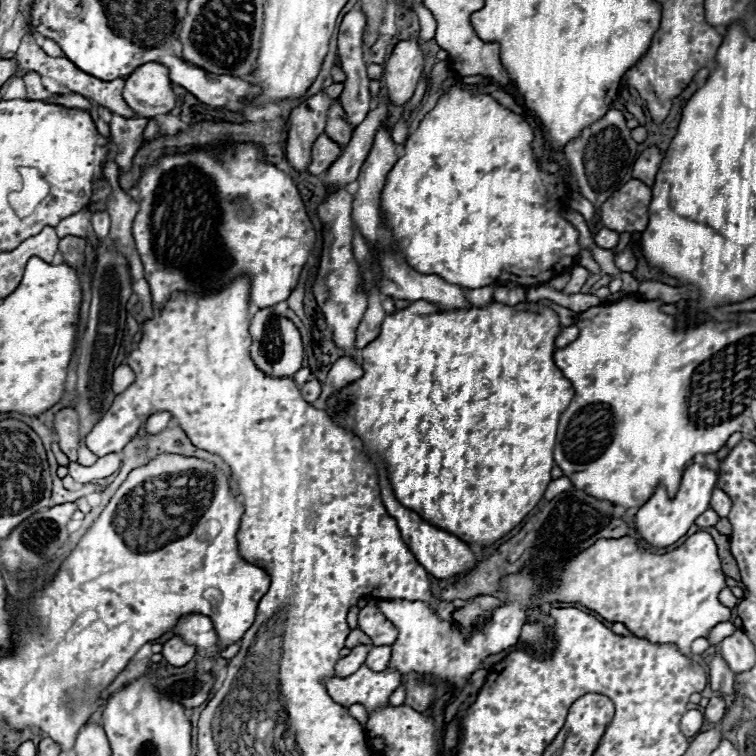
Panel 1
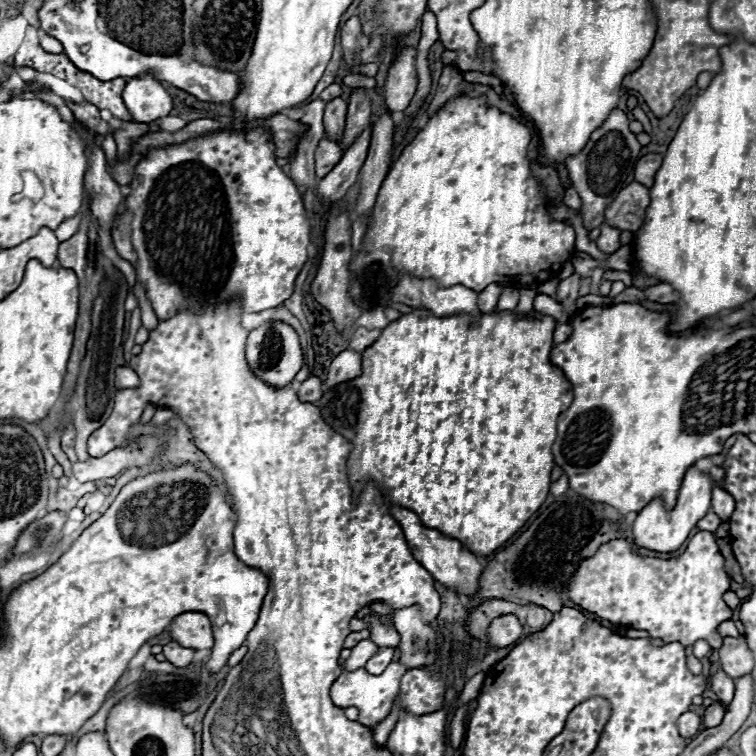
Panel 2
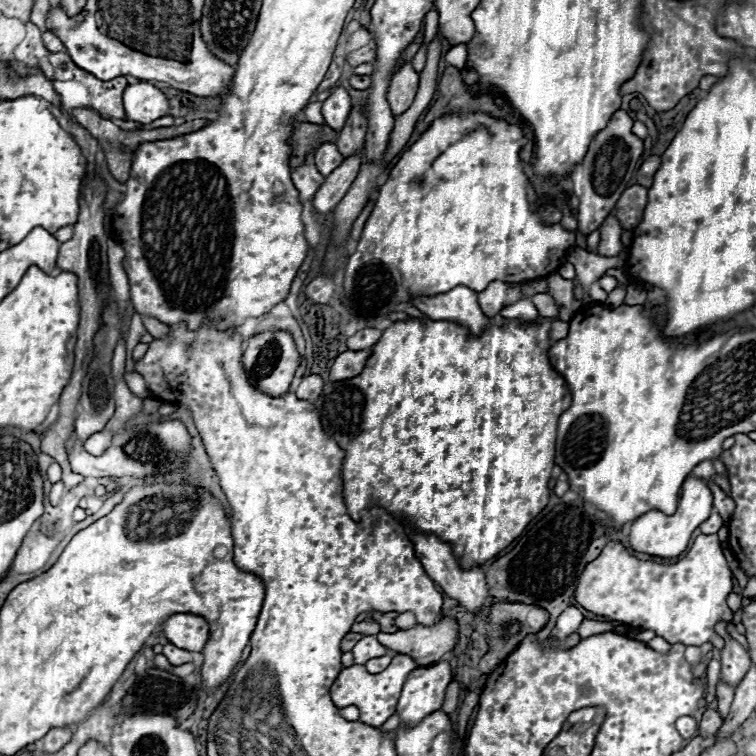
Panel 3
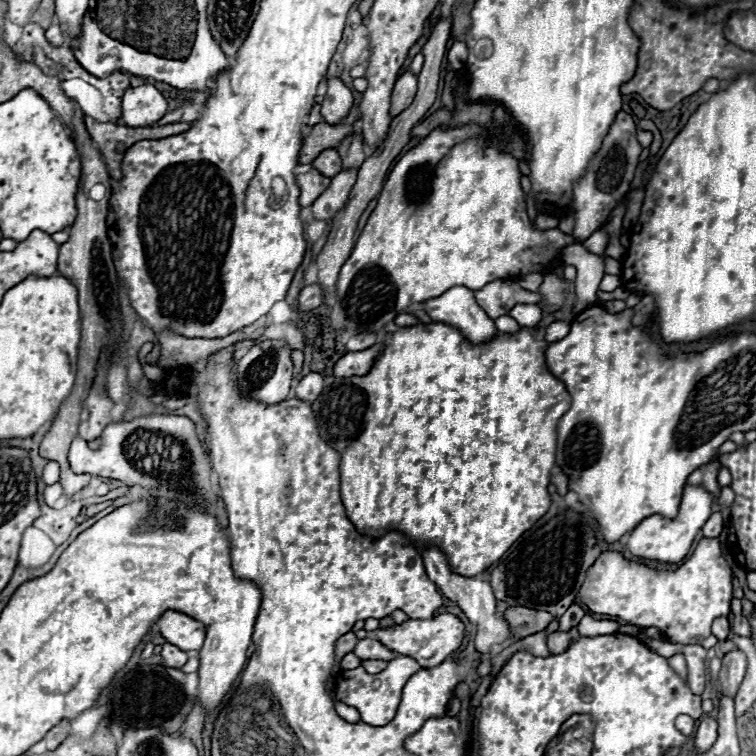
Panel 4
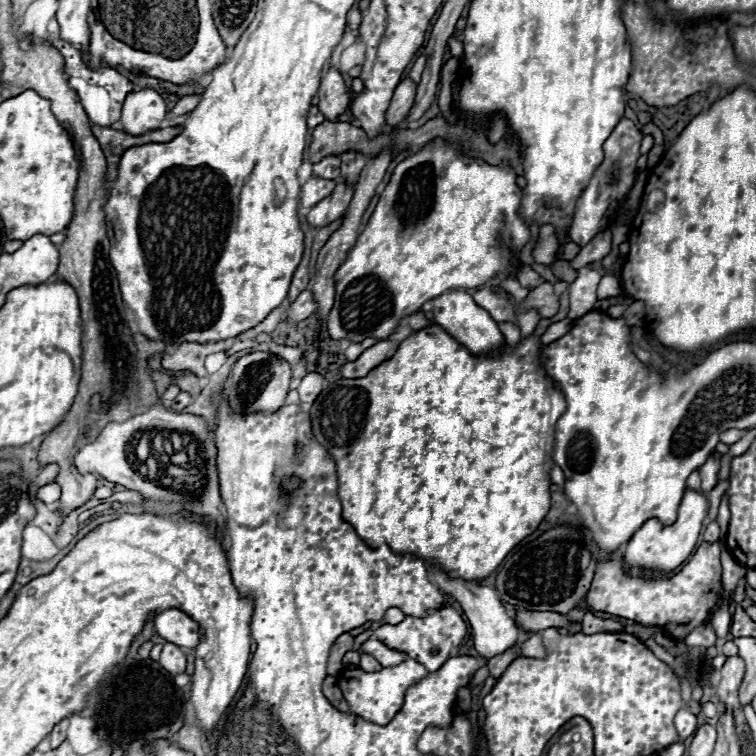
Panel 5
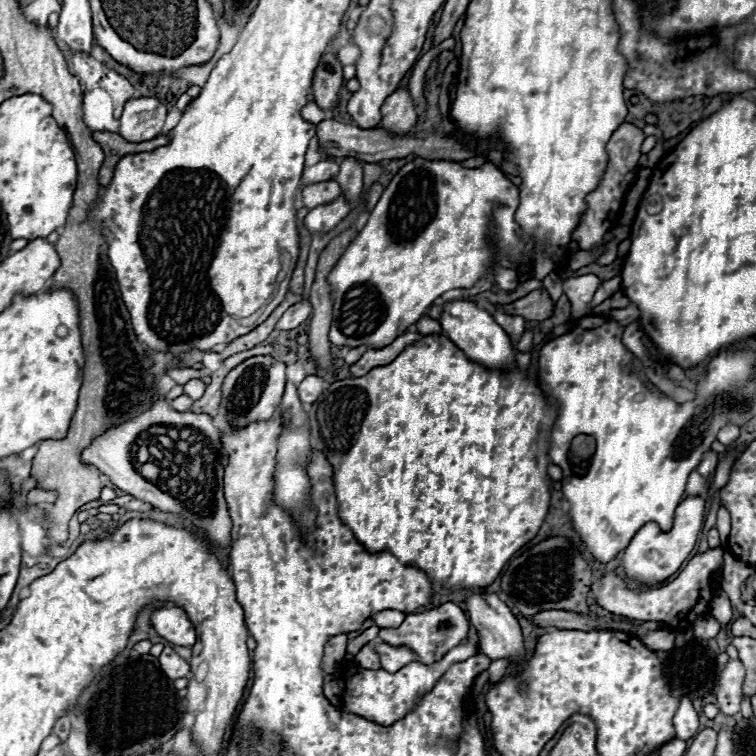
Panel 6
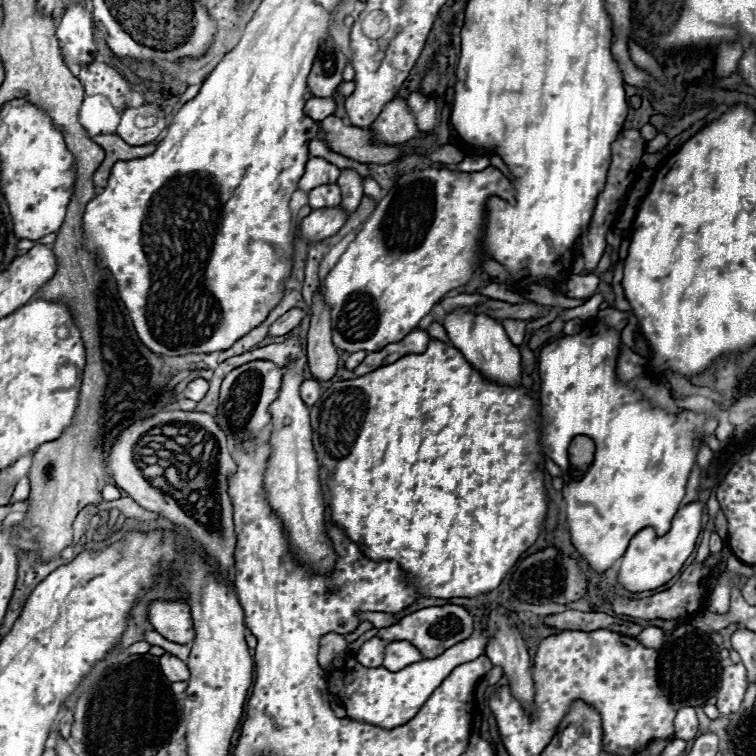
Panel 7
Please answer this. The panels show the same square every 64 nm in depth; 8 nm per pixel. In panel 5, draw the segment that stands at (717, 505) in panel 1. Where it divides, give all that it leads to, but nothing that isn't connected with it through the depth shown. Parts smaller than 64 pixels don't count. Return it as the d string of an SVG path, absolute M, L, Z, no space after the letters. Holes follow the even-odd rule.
M718 452L710 454L710 458L698 468L698 472L700 472L700 476L702 476L702 490L704 490L704 492L710 492L710 490L716 486L718 468L720 468L720 454L718 454Z

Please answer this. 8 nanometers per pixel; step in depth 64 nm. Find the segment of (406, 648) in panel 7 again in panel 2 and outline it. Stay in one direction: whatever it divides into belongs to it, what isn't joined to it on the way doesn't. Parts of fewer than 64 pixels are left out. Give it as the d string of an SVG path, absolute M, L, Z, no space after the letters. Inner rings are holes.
M368 638L368 640L362 640L358 642L354 648L352 648L352 654L350 658L344 662L344 670L352 670L352 668L362 668L380 648Z

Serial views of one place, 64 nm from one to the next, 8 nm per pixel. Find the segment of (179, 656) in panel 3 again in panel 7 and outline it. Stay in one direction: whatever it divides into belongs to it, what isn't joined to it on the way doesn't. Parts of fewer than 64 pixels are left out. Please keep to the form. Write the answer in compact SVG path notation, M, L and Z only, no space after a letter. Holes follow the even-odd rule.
M168 652L160 658L160 668L162 668L164 676L168 678L168 682L186 682L190 678L186 662L182 662L180 658L176 658Z

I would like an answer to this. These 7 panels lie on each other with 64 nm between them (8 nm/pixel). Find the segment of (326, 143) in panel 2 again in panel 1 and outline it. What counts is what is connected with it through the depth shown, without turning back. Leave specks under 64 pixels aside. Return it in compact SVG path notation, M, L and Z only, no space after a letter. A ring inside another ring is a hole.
M326 134L318 136L318 140L312 146L312 164L308 168L310 174L320 176L322 172L326 172L338 160L340 152L342 152L342 148L336 142L332 142Z

